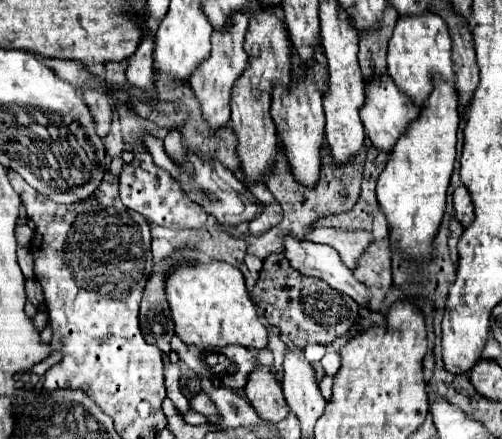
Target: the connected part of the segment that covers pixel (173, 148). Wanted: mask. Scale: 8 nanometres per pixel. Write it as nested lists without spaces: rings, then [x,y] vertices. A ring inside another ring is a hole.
[[[170,131],[168,135],[166,135],[166,139],[164,139],[164,147],[166,147],[166,153],[176,161],[176,163],[180,163],[180,165],[188,165],[188,161],[186,161],[186,149],[184,149],[184,145],[182,145],[182,141],[180,141],[180,133],[178,131]]]

